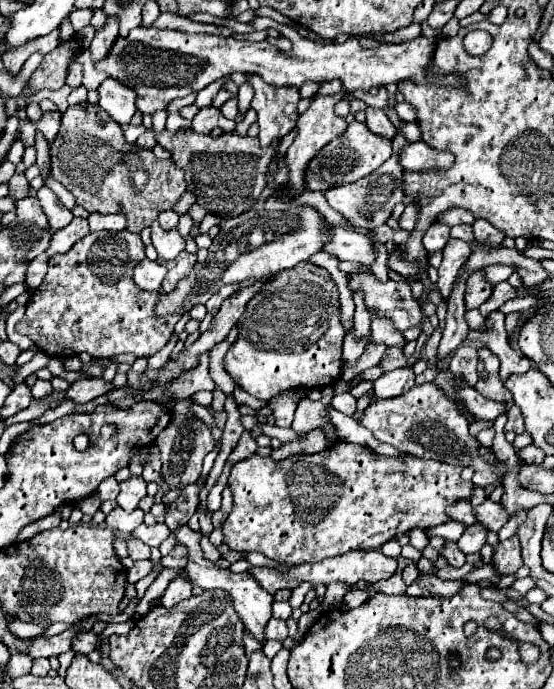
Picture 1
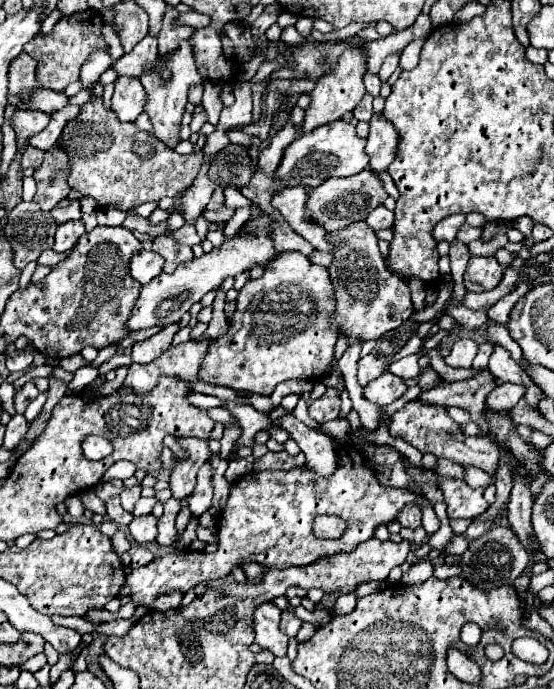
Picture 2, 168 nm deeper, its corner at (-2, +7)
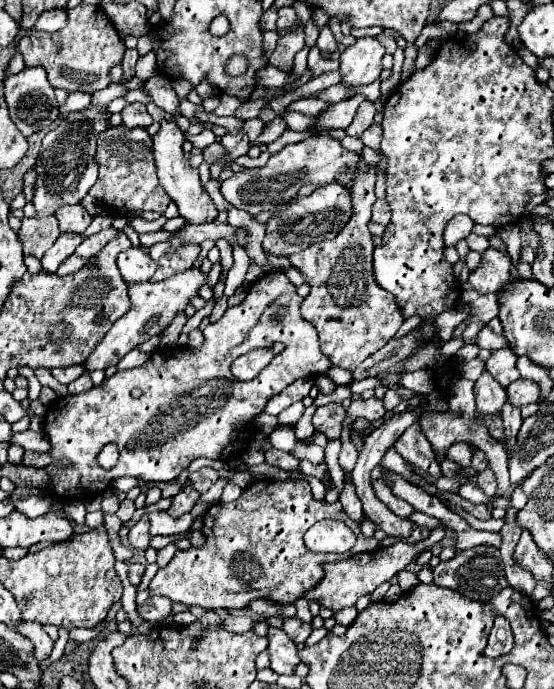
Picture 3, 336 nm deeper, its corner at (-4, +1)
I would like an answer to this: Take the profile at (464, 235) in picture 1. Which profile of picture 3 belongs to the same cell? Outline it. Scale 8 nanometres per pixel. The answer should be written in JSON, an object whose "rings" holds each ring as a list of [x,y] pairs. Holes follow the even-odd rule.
{"rings":[[[471,233],[471,235],[467,237],[467,243],[469,243],[469,249],[471,249],[471,251],[477,251],[477,253],[483,253],[483,251],[489,247],[489,241],[487,241],[485,237],[475,235],[475,233]]]}

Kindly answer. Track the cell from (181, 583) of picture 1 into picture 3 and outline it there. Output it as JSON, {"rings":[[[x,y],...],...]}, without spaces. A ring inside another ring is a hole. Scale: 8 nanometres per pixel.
{"rings":[[[153,595],[153,597],[149,597],[143,605],[139,605],[137,613],[141,615],[141,619],[157,623],[157,621],[161,621],[163,617],[171,615],[171,599]]]}

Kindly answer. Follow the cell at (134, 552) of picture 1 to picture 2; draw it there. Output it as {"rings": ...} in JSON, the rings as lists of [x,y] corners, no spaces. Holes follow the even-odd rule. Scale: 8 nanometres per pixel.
{"rings":[[[133,545],[127,553],[131,555],[131,565],[133,565],[133,569],[137,569],[137,567],[141,567],[141,565],[147,565],[147,563],[151,563],[151,561],[155,559],[153,553],[151,553],[147,547],[143,547],[143,545]]]}

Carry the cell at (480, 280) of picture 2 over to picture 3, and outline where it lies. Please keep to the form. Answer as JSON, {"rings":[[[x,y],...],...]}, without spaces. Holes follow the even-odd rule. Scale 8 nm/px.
{"rings":[[[489,247],[481,257],[479,267],[469,275],[469,283],[477,293],[497,293],[499,287],[507,285],[511,279],[511,265],[507,251]]]}

